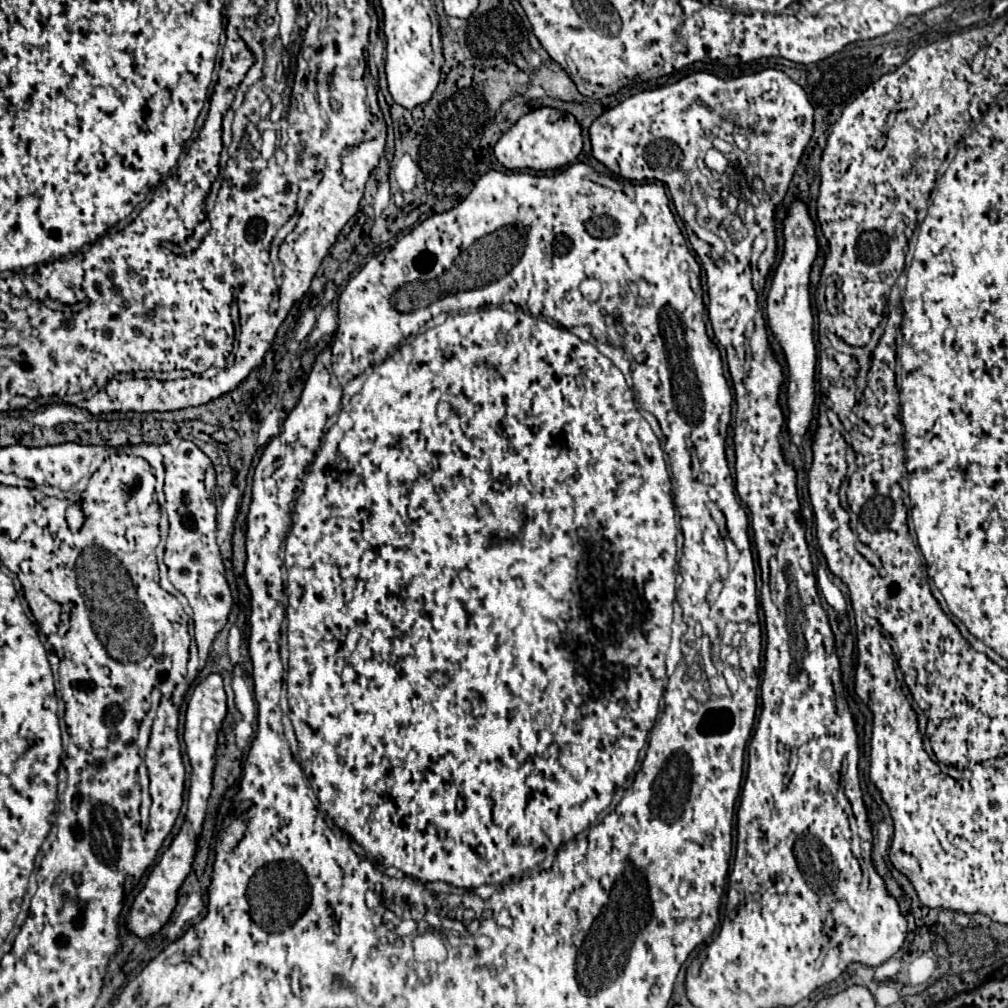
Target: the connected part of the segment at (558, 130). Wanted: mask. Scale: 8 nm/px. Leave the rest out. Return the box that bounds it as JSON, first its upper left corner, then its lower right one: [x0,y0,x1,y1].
[495,107,583,171]

